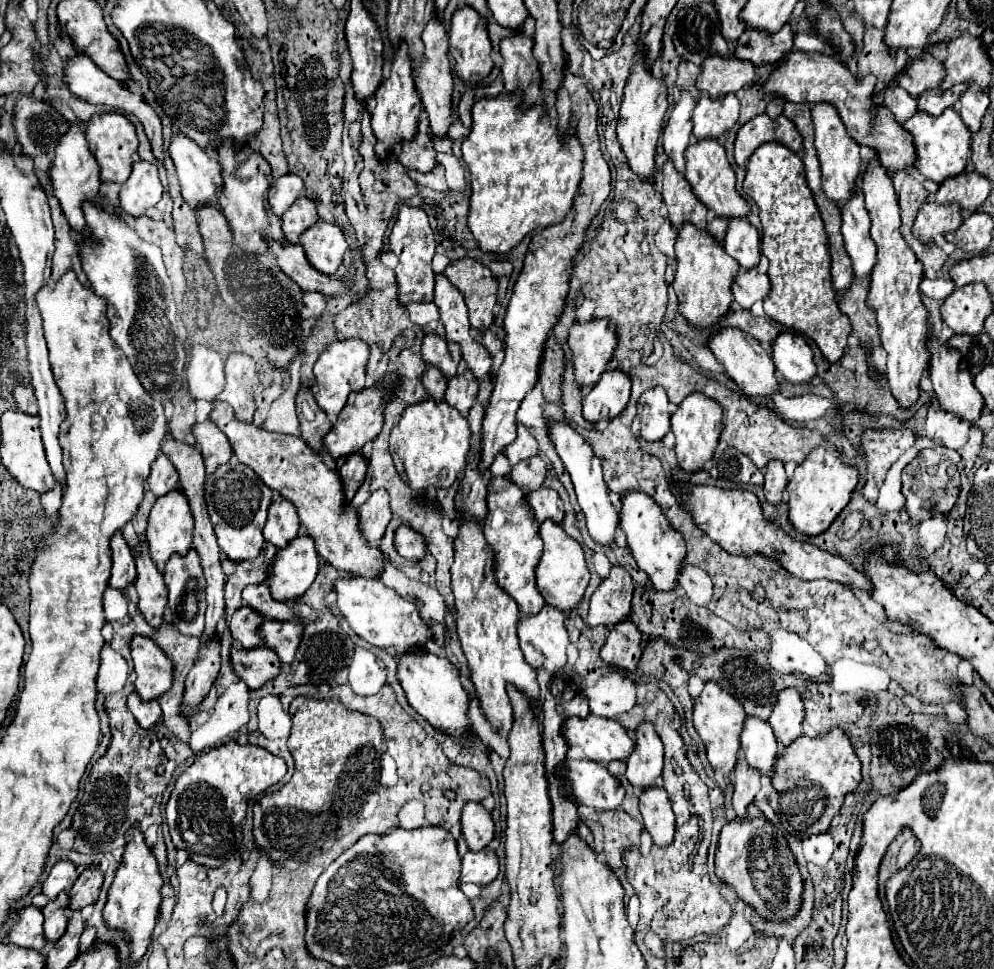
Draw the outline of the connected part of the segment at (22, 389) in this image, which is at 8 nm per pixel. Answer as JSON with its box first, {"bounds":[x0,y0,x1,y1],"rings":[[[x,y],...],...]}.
{"bounds":[14,385,38,415],"rings":[[[18,385],[14,389],[14,399],[18,403],[18,409],[30,415],[38,415],[38,407],[36,407],[36,397],[30,385]]]}

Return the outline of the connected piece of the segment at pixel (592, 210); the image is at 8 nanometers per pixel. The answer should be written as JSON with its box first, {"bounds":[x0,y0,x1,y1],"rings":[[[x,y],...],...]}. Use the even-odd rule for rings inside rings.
{"bounds":[456,69,610,521],"rings":[[[564,69],[564,79],[560,85],[560,91],[556,91],[556,111],[558,111],[558,127],[566,129],[570,121],[570,113],[574,111],[578,115],[578,139],[584,145],[586,159],[584,159],[584,171],[580,181],[580,191],[574,199],[574,205],[570,213],[556,225],[548,225],[542,231],[534,233],[526,259],[524,269],[514,285],[514,293],[504,317],[504,331],[506,331],[506,357],[500,369],[496,371],[494,379],[494,391],[490,397],[490,403],[486,407],[484,415],[484,403],[476,401],[470,409],[468,423],[470,423],[470,451],[466,459],[466,471],[460,481],[460,489],[456,493],[456,511],[460,511],[460,517],[474,517],[482,521],[486,517],[486,487],[490,481],[490,471],[484,471],[490,467],[494,457],[516,439],[516,411],[522,403],[522,399],[528,395],[528,391],[534,389],[538,383],[538,369],[540,359],[544,353],[544,343],[548,341],[550,329],[558,323],[564,307],[566,297],[570,289],[572,269],[574,269],[574,257],[580,253],[584,245],[586,231],[592,223],[592,219],[598,215],[602,203],[610,195],[610,167],[600,151],[600,139],[596,133],[596,121],[598,121],[598,105],[592,97],[592,91],[584,83],[582,77],[576,77]],[[480,443],[482,443],[482,463],[480,463]],[[480,463],[480,473],[478,471]]]}

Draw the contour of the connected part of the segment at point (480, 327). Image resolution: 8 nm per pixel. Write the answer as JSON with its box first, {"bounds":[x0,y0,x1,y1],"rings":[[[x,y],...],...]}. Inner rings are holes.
{"bounds":[444,259,498,333],"rings":[[[458,259],[448,265],[444,275],[462,291],[472,329],[484,333],[494,323],[498,281],[488,267],[474,259]]]}

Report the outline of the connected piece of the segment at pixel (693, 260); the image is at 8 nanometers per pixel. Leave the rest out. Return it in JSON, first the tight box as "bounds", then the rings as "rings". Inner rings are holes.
{"bounds":[674,223,740,327],"rings":[[[686,223],[676,239],[676,279],[674,289],[678,295],[678,309],[680,313],[690,321],[694,327],[710,327],[720,321],[724,313],[728,313],[732,303],[730,285],[734,275],[738,273],[740,265],[736,259],[732,259],[724,247],[712,239],[712,235],[706,229],[698,229],[692,223]]]}

